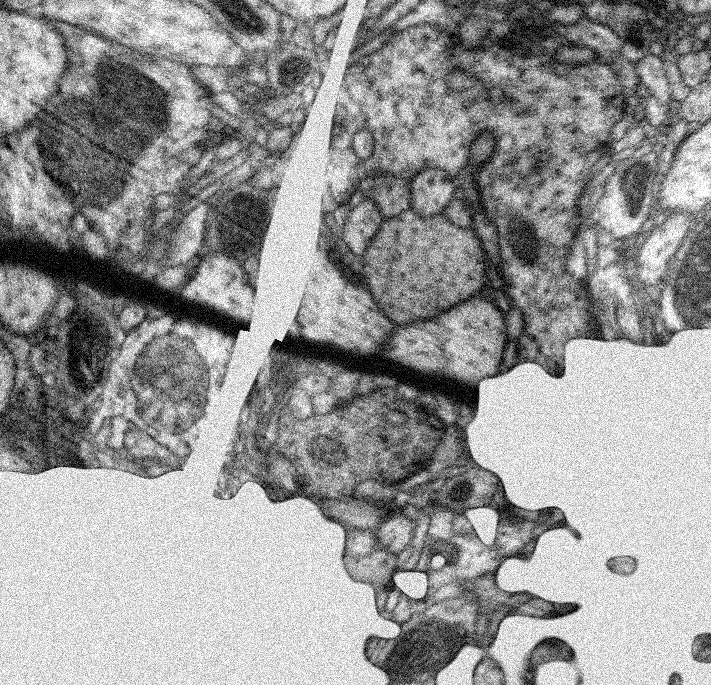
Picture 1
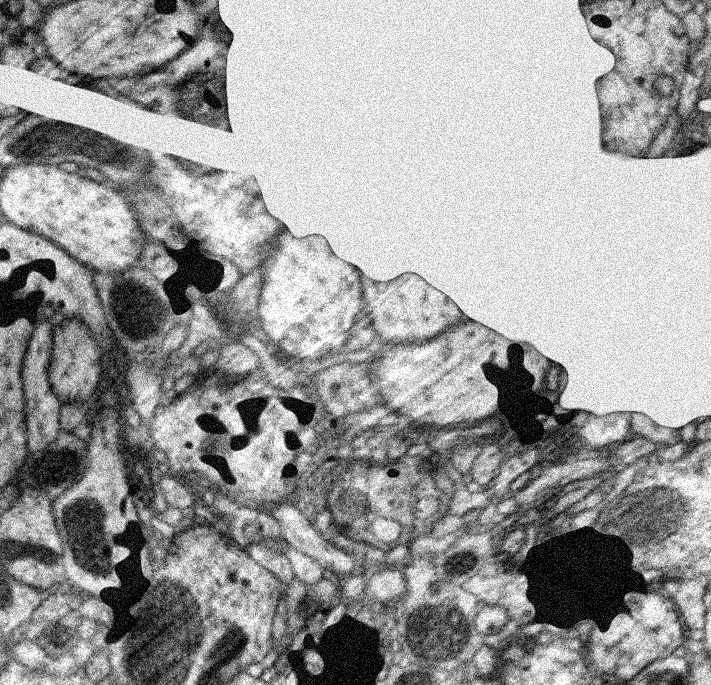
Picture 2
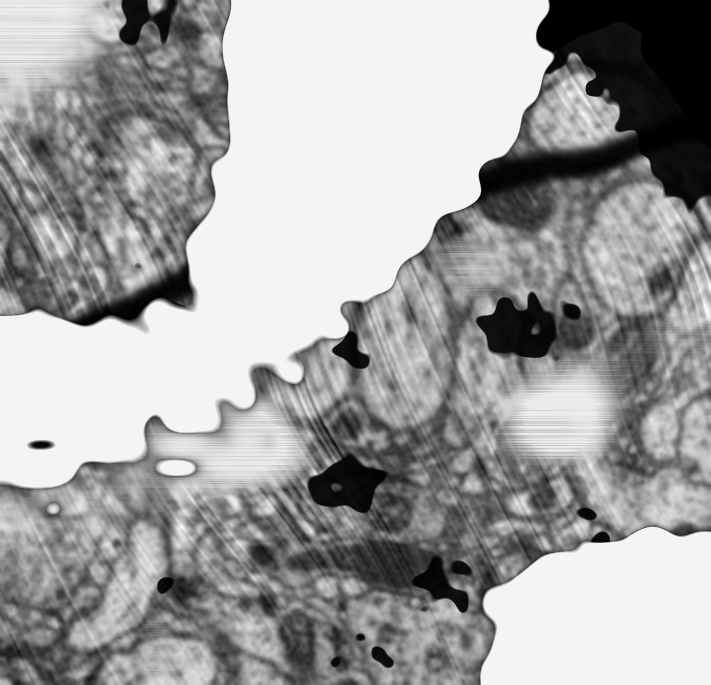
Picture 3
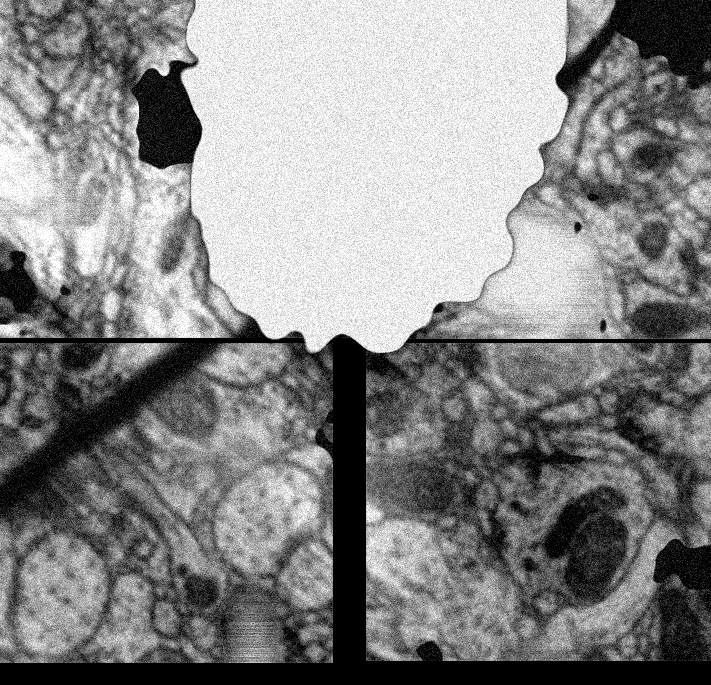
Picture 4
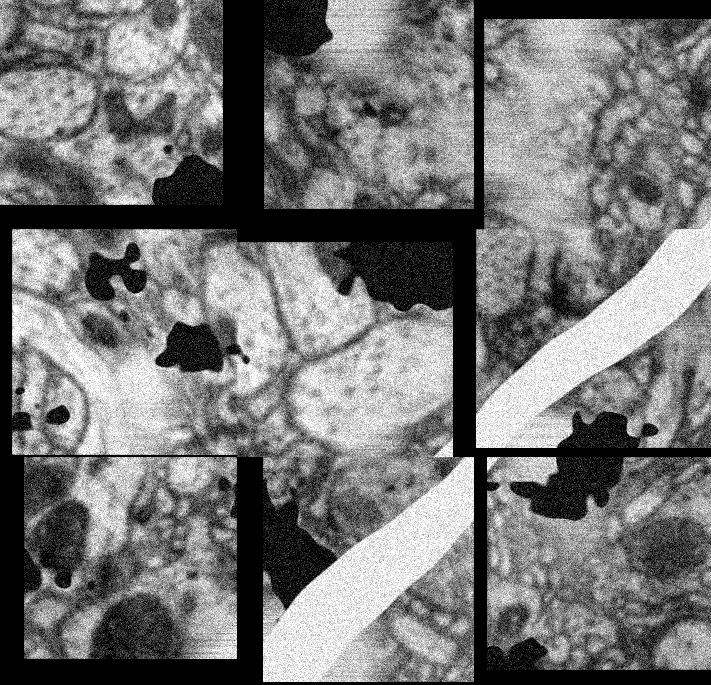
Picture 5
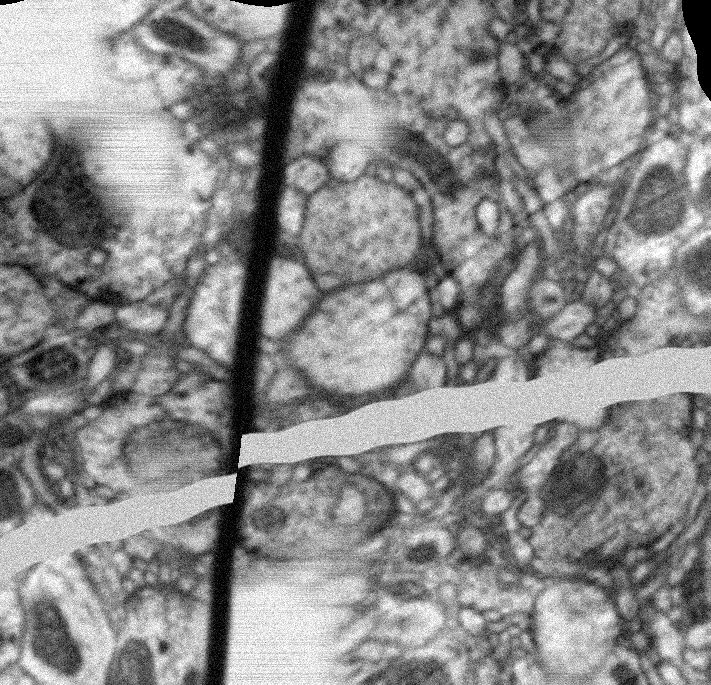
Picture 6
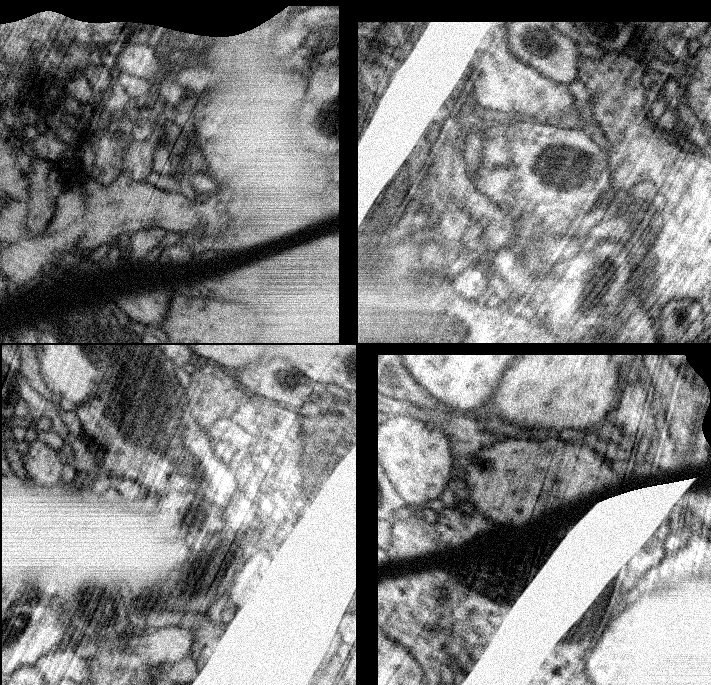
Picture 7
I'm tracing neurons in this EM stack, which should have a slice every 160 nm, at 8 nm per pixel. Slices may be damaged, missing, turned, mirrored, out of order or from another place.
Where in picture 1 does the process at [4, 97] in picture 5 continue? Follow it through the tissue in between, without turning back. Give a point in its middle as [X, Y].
[0, 65]

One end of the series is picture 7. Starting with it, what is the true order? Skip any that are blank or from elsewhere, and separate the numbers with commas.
7, 3, 4, 1, 6, 2, 5

